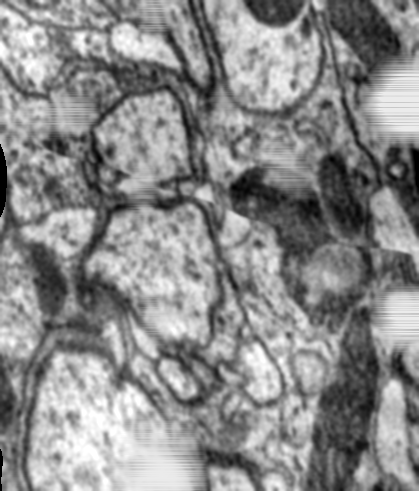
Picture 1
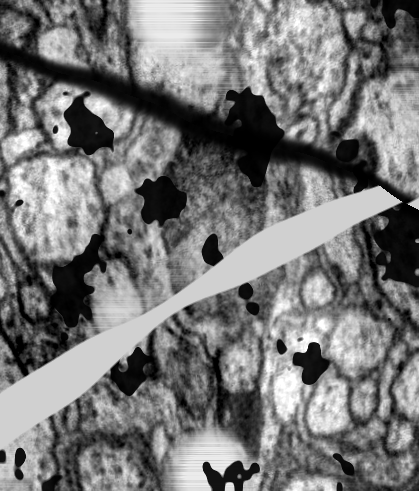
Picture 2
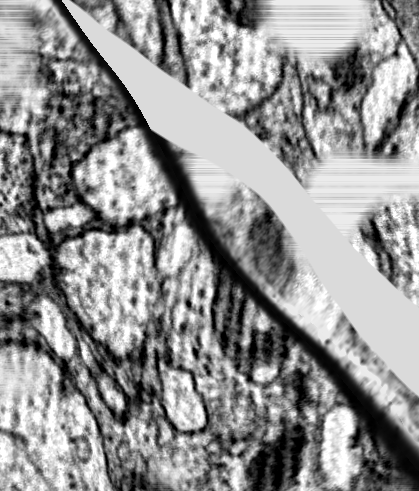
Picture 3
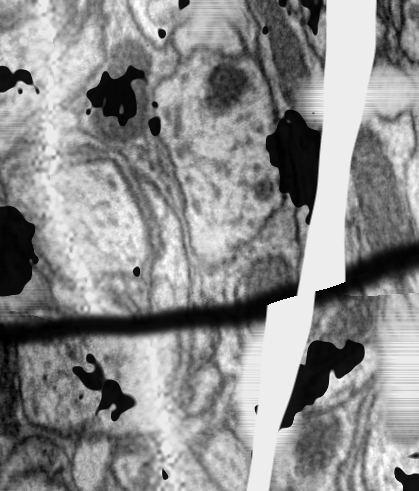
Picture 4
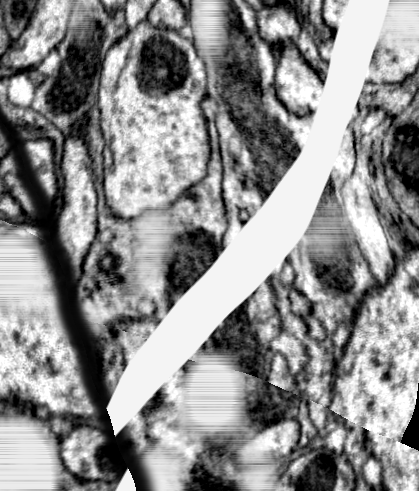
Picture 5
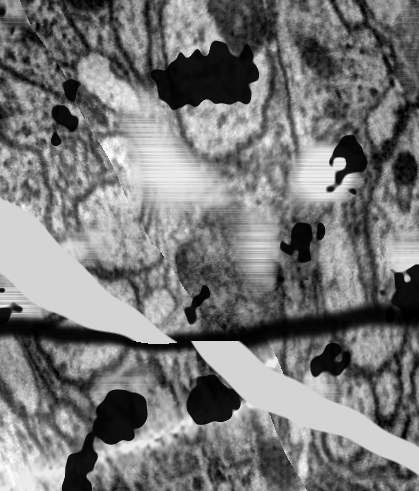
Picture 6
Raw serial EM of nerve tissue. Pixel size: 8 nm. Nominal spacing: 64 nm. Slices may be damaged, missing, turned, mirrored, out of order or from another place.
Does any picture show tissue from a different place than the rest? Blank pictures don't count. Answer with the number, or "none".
none

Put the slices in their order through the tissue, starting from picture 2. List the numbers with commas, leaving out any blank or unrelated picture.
2, 6, 3, 1, 5, 4

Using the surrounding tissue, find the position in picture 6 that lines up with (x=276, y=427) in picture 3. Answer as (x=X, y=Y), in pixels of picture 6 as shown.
(x=272, y=455)

